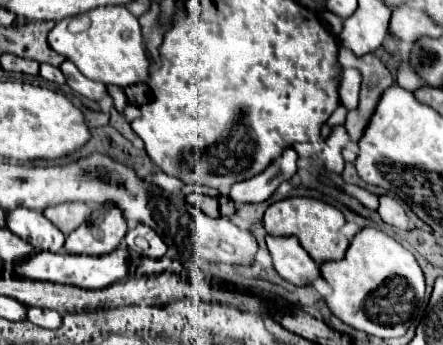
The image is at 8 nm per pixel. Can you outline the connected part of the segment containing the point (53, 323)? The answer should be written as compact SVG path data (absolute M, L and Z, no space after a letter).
M28 307L28 319L44 329L56 329L62 323L62 315L58 311L52 311L52 309L44 311L40 307Z

